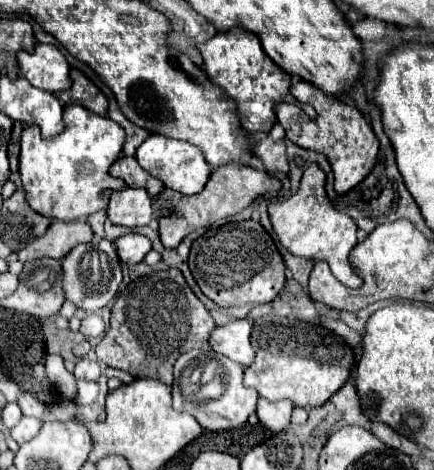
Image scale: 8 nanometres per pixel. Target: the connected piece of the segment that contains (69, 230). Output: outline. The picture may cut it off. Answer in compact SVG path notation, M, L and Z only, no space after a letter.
M51 221L47 233L31 241L25 249L17 253L19 261L35 261L41 257L63 259L75 245L89 243L93 239L93 231L87 221Z

